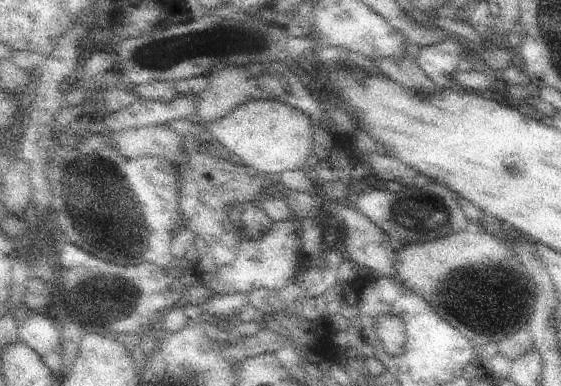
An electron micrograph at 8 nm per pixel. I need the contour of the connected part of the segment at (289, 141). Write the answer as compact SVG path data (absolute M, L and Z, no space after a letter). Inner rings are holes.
M249 100L237 106L233 112L217 118L207 125L208 137L216 149L227 156L236 155L245 165L267 173L283 174L286 170L301 170L307 166L311 154L315 154L314 125L297 107L274 100Z

